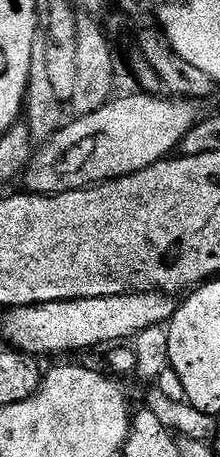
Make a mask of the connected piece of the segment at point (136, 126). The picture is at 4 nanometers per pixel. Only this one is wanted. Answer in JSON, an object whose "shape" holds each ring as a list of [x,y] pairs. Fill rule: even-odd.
{"shape":[[[136,93],[114,97],[105,103],[95,113],[76,116],[72,121],[66,122],[50,138],[44,140],[34,150],[23,172],[24,190],[31,195],[58,195],[68,191],[83,191],[99,183],[107,183],[114,179],[122,179],[140,171],[154,167],[172,156],[180,148],[181,139],[199,118],[198,104],[191,99],[176,97],[162,97],[148,93]]]}

